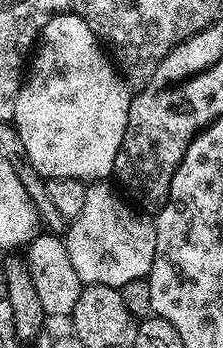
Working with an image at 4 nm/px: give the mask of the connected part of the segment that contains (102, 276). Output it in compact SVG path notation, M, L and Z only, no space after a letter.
M110 182L87 183L84 207L80 209L80 214L76 214L74 220L69 221L64 239L68 258L72 258L72 267L75 268L76 274L80 274L83 285L99 284L121 290L128 282L149 277L152 262L156 258L156 230L153 219L149 215L143 214L137 207L127 203L116 188L116 193L114 193L113 187L115 188L115 185Z

